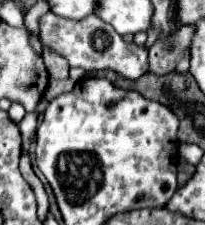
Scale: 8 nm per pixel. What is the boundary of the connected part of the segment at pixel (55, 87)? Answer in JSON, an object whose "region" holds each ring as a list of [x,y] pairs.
{"region":[[[71,78],[64,80],[50,79],[46,91],[44,91],[44,95],[42,95],[42,97],[50,102],[60,94],[70,91],[75,86],[75,84],[76,82]]]}

